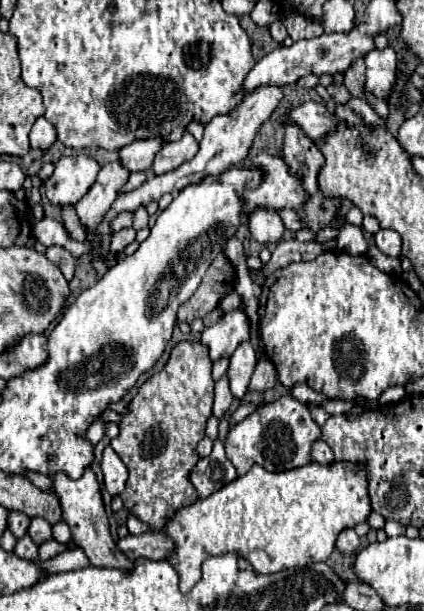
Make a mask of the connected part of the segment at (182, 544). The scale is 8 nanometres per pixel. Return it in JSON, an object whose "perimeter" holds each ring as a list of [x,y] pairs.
{"perimeter":[[[313,461],[307,467],[283,473],[267,473],[263,467],[255,465],[247,475],[237,477],[207,499],[197,499],[195,503],[173,513],[173,517],[163,527],[163,533],[175,543],[175,549],[167,559],[179,573],[179,589],[183,593],[189,593],[191,587],[201,579],[203,561],[217,555],[235,553],[247,559],[253,571],[261,575],[307,567],[311,563],[325,561],[335,547],[337,535],[343,529],[365,521],[369,513],[371,503],[367,495],[367,477],[365,471],[355,465],[333,463],[331,467],[323,467]]]}

